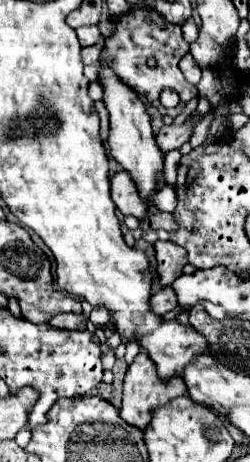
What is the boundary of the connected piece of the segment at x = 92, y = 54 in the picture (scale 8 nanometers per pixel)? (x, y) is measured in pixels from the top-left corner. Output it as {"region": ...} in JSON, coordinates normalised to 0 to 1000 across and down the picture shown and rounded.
{"region":[[[404,78],[384,95],[332,102],[324,108],[332,139],[372,139],[372,134],[396,134],[396,117],[404,117],[404,104],[416,102],[416,95],[420,82]]]}

